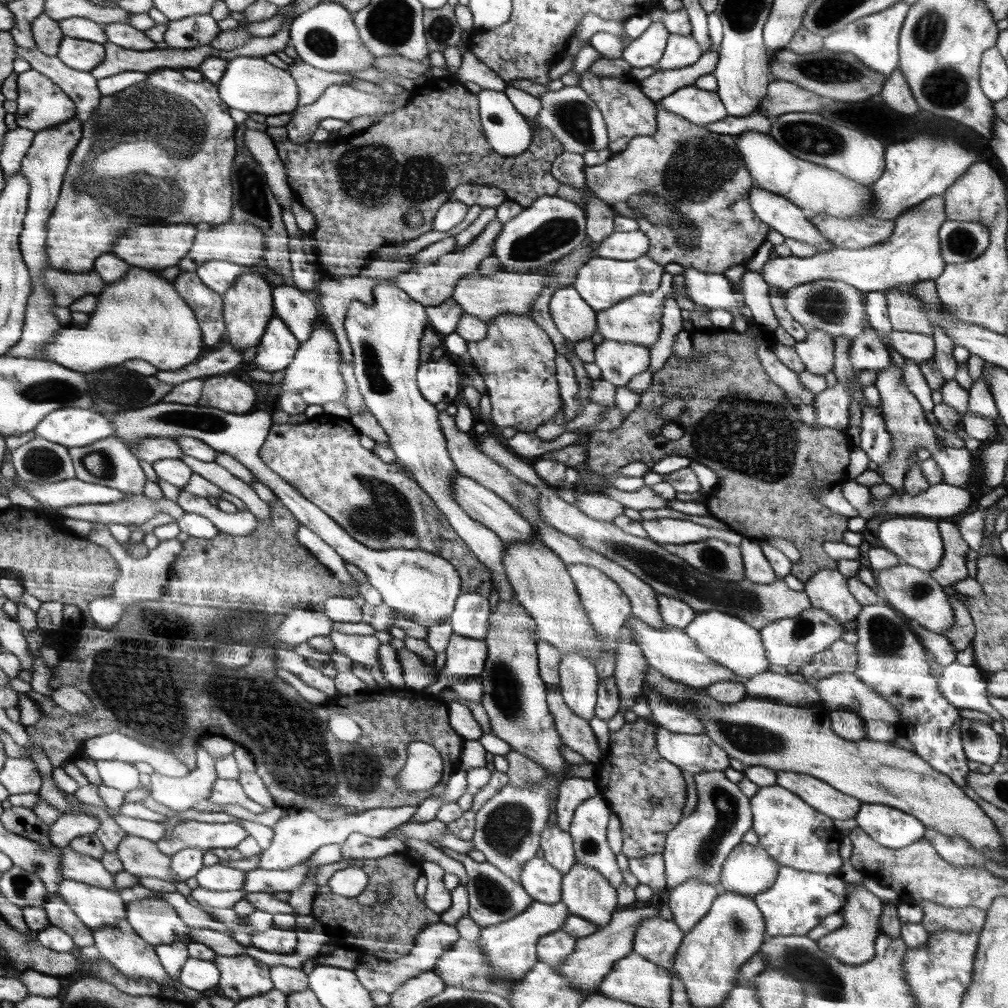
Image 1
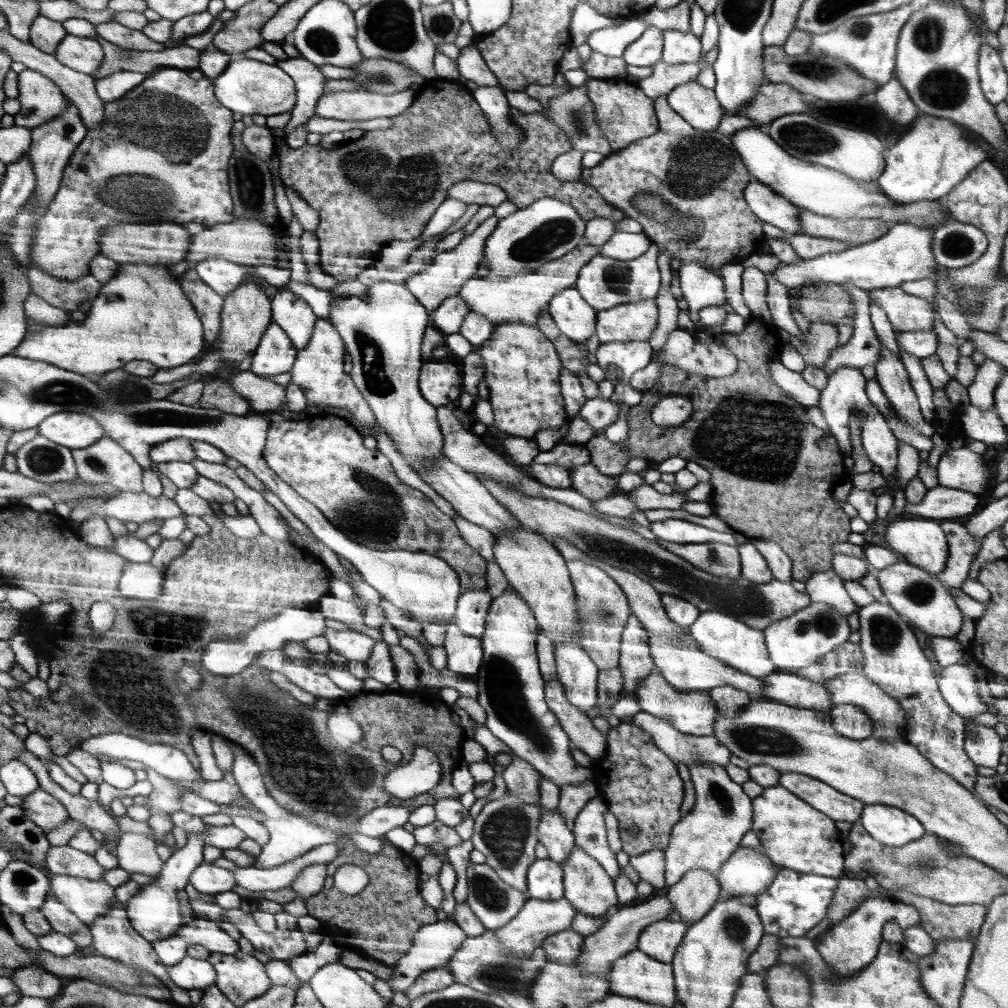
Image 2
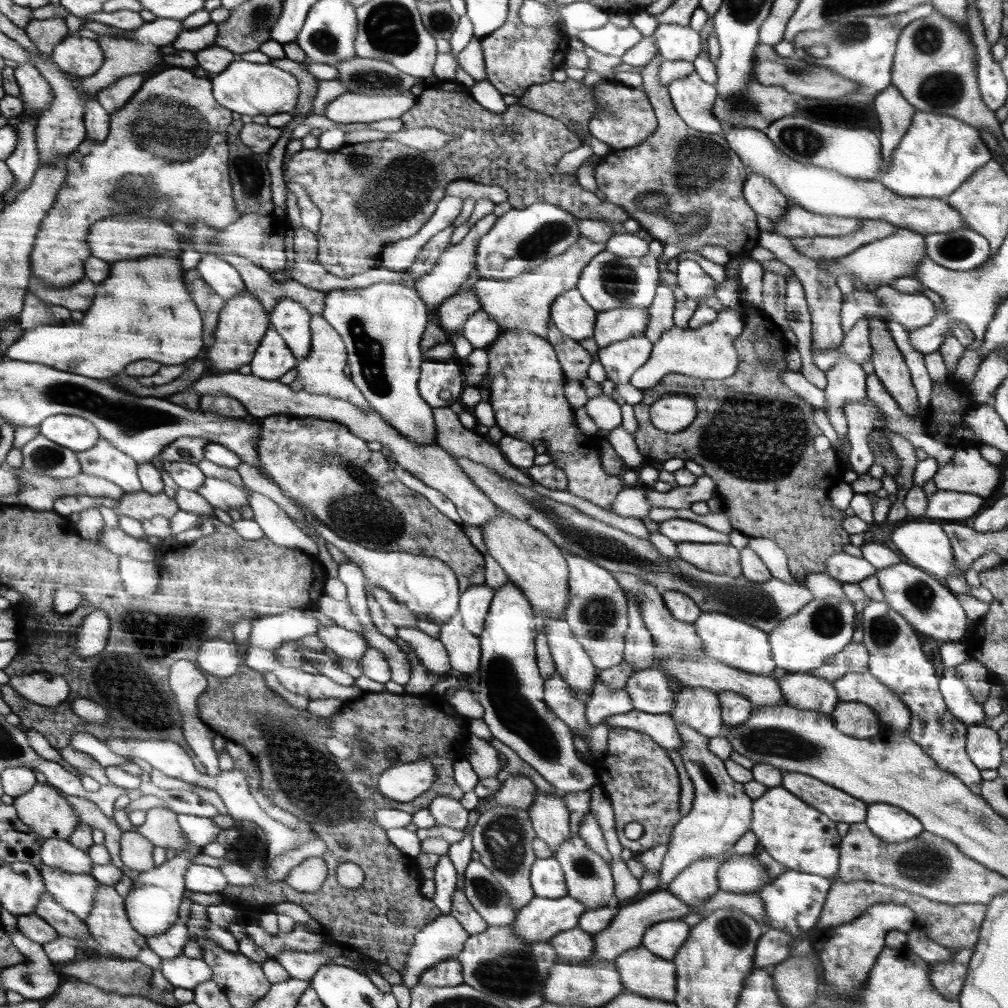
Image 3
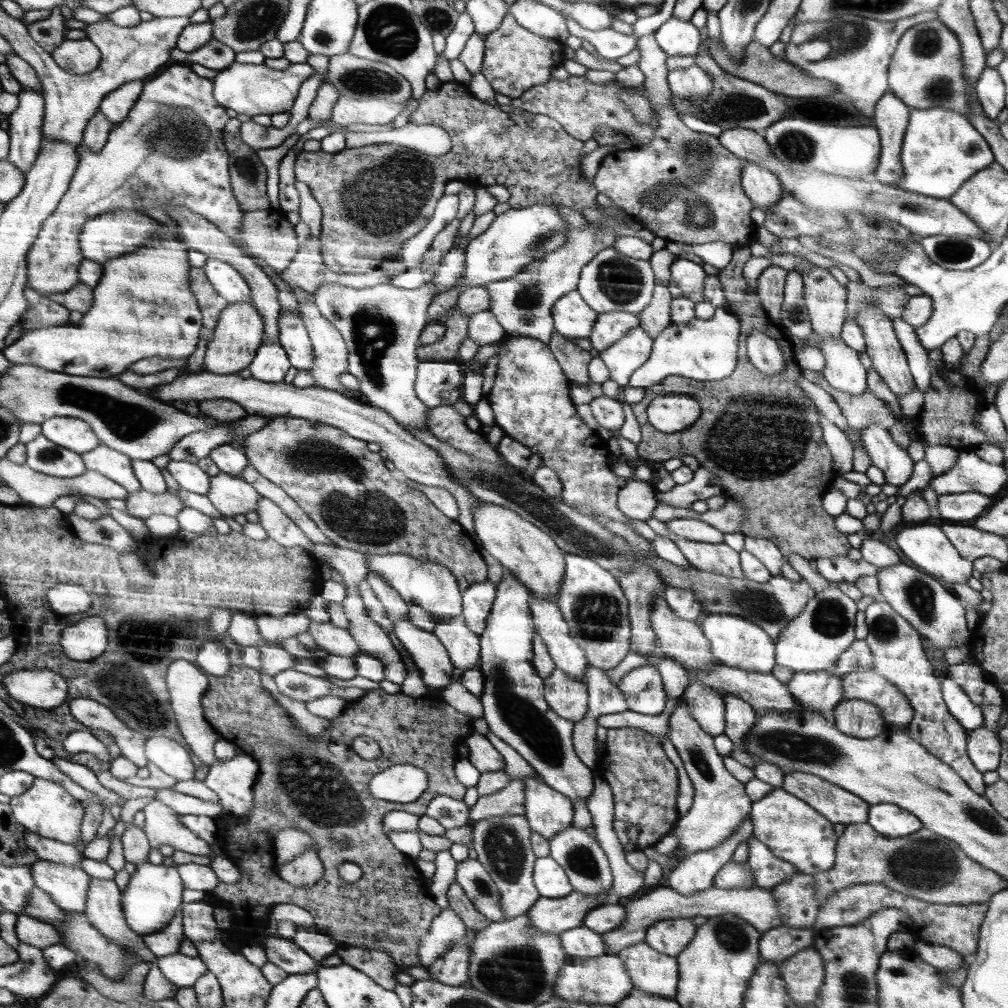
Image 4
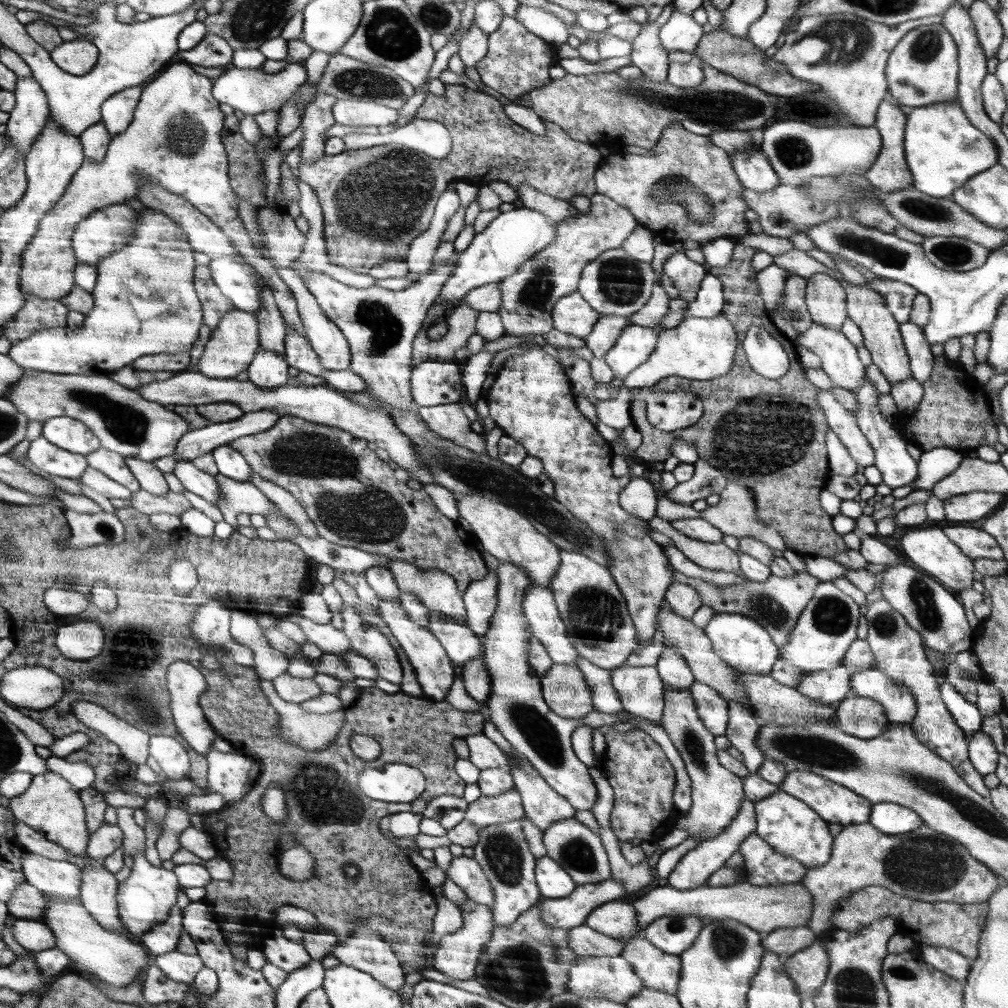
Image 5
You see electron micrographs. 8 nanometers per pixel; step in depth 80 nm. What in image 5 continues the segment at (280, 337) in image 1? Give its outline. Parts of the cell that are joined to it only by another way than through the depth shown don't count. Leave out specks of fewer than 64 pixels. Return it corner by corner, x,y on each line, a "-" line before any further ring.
261,349
249,364
248,381
260,389
276,389
289,380
289,365
274,351

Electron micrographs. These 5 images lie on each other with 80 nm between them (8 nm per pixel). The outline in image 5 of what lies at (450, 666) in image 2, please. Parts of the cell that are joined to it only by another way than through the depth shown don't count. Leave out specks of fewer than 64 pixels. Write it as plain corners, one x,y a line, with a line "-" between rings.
431,610
429,614
430,622
426,628
441,642
453,663
463,666
482,651
482,637
468,629
466,624
445,618
435,610

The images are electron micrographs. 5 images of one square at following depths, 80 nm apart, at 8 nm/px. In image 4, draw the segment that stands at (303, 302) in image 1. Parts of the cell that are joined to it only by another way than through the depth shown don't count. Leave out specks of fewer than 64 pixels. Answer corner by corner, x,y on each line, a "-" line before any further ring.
280,308
278,326
280,345
288,355
290,365
295,369
308,371
312,367
314,356
312,356
311,341
299,311

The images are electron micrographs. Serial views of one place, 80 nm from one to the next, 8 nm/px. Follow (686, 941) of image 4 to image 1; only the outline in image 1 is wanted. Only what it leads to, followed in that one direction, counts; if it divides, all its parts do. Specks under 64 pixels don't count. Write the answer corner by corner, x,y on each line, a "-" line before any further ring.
649,916
635,932
633,953
670,969
677,960
683,942
684,932
672,919

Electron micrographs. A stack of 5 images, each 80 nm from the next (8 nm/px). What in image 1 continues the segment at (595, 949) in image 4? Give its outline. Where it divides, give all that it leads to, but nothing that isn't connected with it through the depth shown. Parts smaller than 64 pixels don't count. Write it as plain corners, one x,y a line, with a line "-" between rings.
564,930
550,932
541,936
537,943
538,962
551,967
560,967
566,958
574,953
577,938

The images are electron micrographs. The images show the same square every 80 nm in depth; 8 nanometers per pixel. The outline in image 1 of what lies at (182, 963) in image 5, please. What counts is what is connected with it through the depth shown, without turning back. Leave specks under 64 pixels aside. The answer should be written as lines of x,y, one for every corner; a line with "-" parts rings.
190,957
182,966
177,979
188,988
206,993
220,983
221,970
210,960

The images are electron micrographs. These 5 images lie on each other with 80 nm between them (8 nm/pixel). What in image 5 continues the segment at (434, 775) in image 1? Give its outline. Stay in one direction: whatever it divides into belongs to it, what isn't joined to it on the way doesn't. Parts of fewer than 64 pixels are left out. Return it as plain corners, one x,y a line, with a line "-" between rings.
386,764
378,769
368,767
357,776
358,788
366,796
386,803
409,803
418,800
425,792
426,783
424,773
408,764

